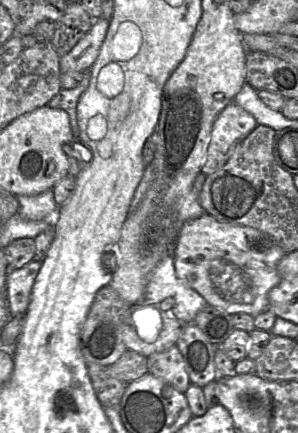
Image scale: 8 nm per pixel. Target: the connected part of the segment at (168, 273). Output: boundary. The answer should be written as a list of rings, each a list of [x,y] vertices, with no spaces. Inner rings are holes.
[[[172,256],[164,257],[152,270],[146,284],[143,302],[141,305],[135,306],[157,305],[160,307],[168,298],[174,300],[174,305],[170,311],[182,324],[194,323],[196,314],[208,304],[200,294],[177,277],[174,267],[174,258]]]

